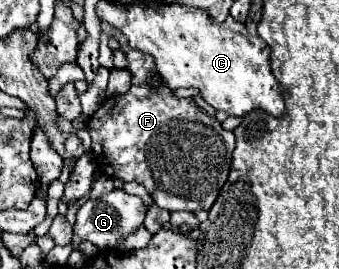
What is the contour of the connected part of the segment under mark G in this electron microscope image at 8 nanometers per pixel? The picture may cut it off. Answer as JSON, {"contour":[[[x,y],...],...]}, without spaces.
{"contour":[[[113,189],[107,195],[101,195],[97,199],[89,199],[81,205],[77,211],[77,221],[73,225],[73,247],[77,247],[81,241],[91,241],[99,249],[113,249],[117,247],[117,241],[131,235],[135,229],[143,225],[145,219],[145,207],[139,197],[127,195],[123,189]]]}

